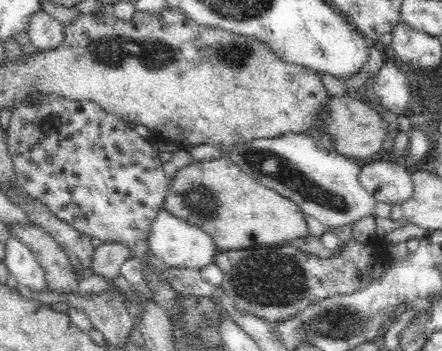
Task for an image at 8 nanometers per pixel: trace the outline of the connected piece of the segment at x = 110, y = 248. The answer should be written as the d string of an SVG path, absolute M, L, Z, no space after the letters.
M103 243L92 255L92 272L113 280L121 275L122 264L132 258L130 248L122 243Z

